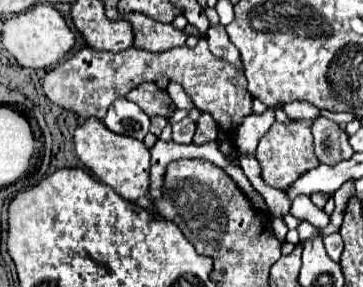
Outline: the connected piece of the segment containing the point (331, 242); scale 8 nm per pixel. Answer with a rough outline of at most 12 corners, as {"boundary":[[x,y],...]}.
{"boundary":[[341,235],[323,237],[327,255],[339,261],[343,251]]}

